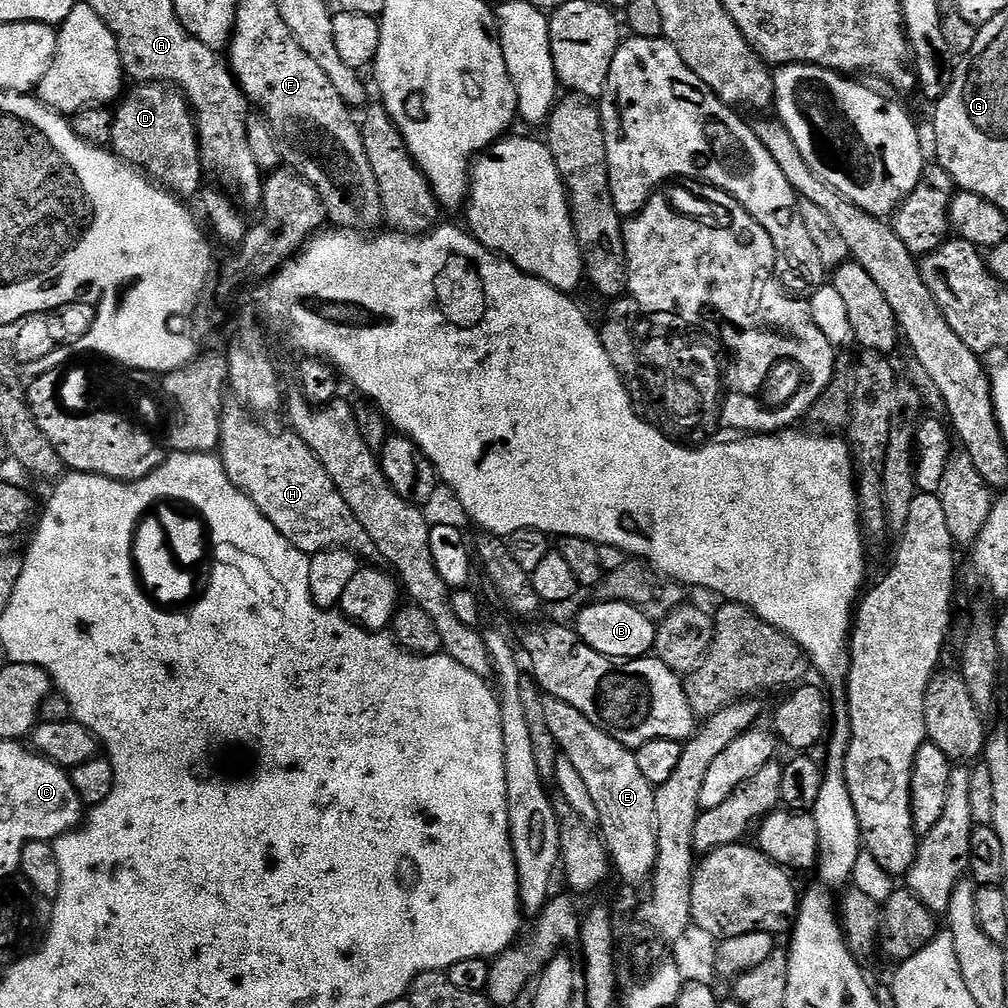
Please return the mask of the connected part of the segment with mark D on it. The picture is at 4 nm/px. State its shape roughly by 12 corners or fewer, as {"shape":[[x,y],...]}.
{"shape":[[137,83],[111,151],[169,192],[205,183],[196,117],[170,84]]}

